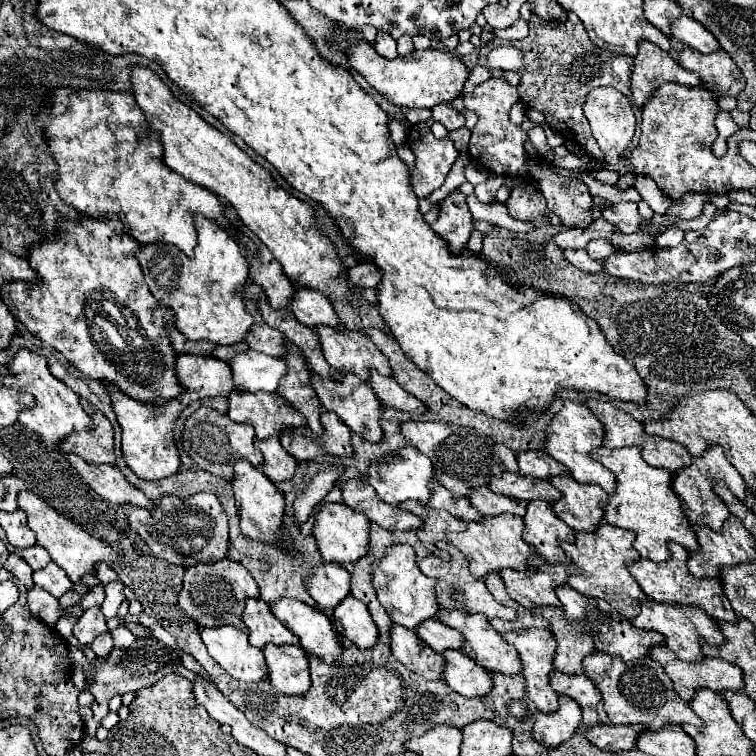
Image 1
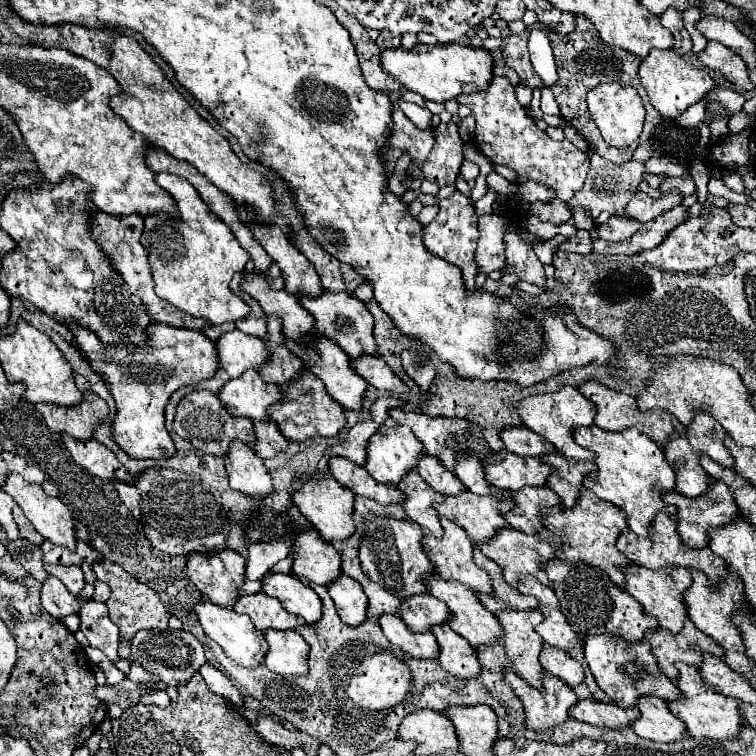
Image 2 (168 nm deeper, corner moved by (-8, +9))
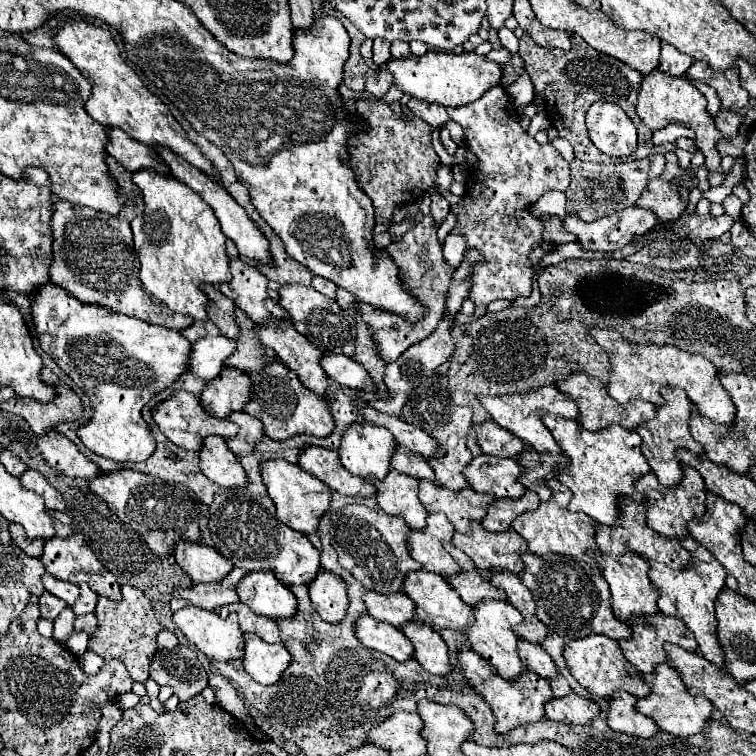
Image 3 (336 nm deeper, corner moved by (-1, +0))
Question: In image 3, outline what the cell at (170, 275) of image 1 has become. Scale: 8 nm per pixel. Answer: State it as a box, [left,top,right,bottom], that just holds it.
[132,169,230,321]

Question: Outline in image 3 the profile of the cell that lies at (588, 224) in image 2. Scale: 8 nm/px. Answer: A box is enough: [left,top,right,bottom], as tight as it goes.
[564,207,656,251]

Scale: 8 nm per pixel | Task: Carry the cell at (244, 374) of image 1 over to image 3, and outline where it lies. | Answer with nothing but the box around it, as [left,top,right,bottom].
[190,337,236,381]

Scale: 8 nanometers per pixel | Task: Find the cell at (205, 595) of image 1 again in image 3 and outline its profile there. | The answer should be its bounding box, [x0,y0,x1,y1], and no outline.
[174,541,232,585]

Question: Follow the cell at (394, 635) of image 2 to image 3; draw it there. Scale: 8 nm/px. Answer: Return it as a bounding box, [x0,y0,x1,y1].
[356,615,414,661]

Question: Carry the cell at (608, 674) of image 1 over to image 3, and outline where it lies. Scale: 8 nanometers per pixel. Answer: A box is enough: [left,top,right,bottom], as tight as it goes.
[564,635,650,699]

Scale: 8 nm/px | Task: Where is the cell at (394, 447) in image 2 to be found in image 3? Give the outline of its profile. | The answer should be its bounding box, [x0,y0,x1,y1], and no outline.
[340,423,396,481]

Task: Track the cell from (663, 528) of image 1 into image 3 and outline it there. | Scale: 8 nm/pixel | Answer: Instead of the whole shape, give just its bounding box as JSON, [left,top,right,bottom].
[544,415,650,525]

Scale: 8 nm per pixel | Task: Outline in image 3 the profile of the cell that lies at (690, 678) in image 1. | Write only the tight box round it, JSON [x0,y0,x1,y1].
[620,615,698,673]

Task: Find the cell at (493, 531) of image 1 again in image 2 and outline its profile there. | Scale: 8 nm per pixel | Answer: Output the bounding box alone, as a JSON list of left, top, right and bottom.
[437,490,511,546]

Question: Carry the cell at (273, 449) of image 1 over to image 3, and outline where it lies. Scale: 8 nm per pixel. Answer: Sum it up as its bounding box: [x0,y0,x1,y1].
[226,411,264,457]

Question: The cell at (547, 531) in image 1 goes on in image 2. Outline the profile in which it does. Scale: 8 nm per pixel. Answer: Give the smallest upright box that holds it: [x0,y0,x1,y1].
[503,486,561,534]

